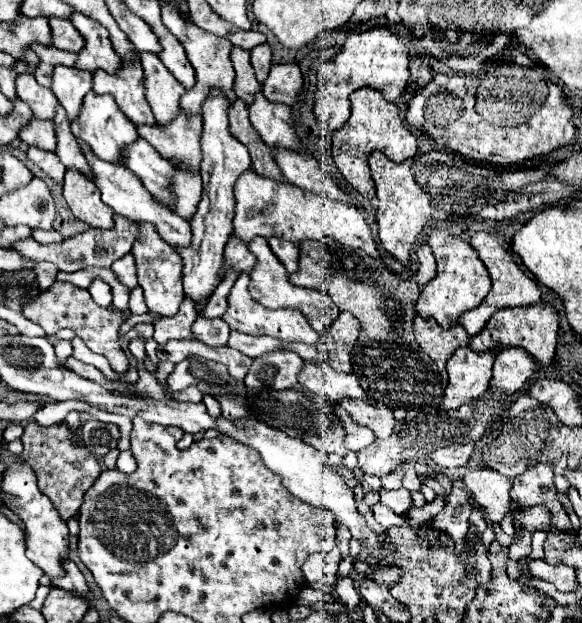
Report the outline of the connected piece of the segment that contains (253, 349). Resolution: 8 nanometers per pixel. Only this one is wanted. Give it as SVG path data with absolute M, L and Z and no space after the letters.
M230 332L230 340L228 340L228 346L250 356L250 358L256 358L260 354L268 354L272 350L282 350L286 342L280 342L276 338L268 338L268 336L246 336L246 334L240 334L240 332Z

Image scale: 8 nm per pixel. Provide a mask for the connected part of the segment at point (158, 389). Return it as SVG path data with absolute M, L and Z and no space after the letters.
M138 364L138 368L140 368L140 380L134 384L136 386L134 396L150 396L156 400L168 400L166 392L162 390L162 386L156 380L156 376L152 372L148 372L142 364Z

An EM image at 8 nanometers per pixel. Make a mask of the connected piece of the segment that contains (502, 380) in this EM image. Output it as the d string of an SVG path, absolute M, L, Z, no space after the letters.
M504 348L494 356L494 374L490 380L490 392L514 394L524 388L528 378L538 372L540 366L522 348Z

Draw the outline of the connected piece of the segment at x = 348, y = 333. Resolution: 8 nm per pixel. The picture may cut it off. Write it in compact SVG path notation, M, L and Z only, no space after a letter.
M340 312L334 324L320 336L320 344L328 346L328 342L336 342L336 344L344 344L350 350L358 338L358 332L360 332L358 320L350 312Z

